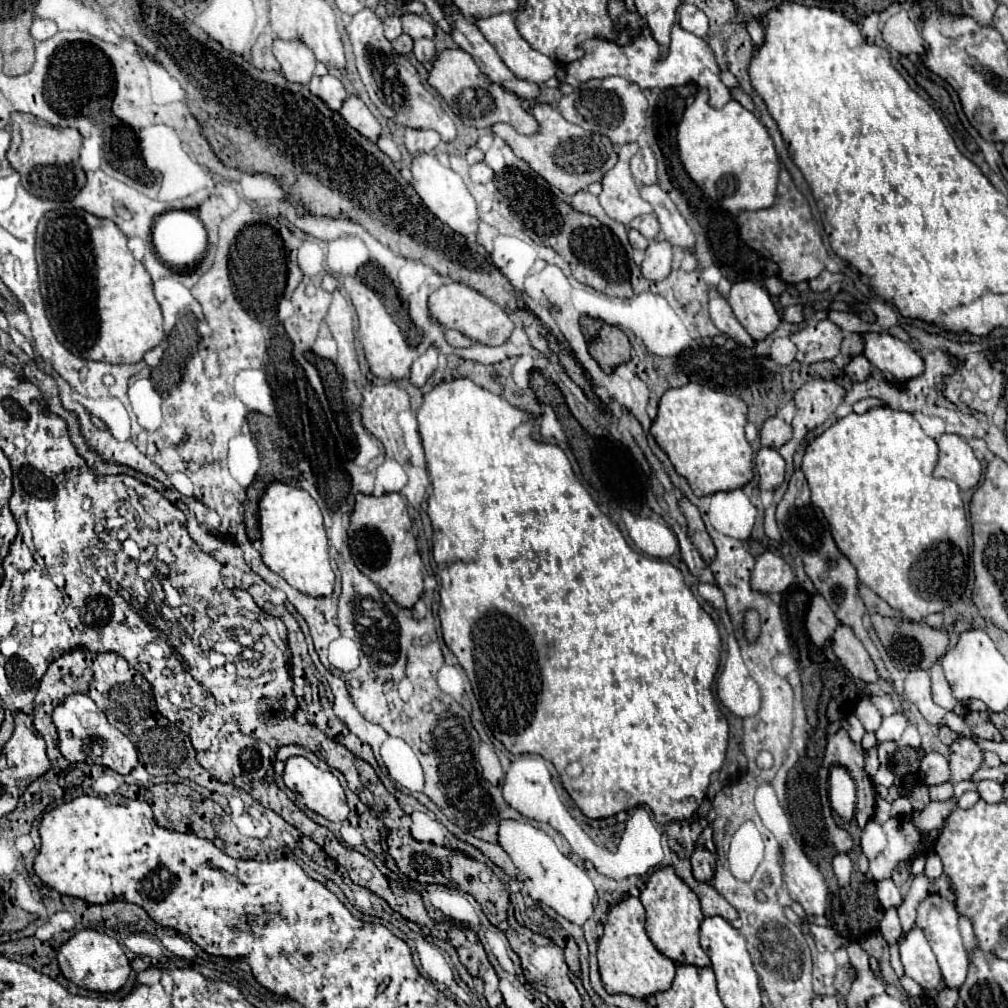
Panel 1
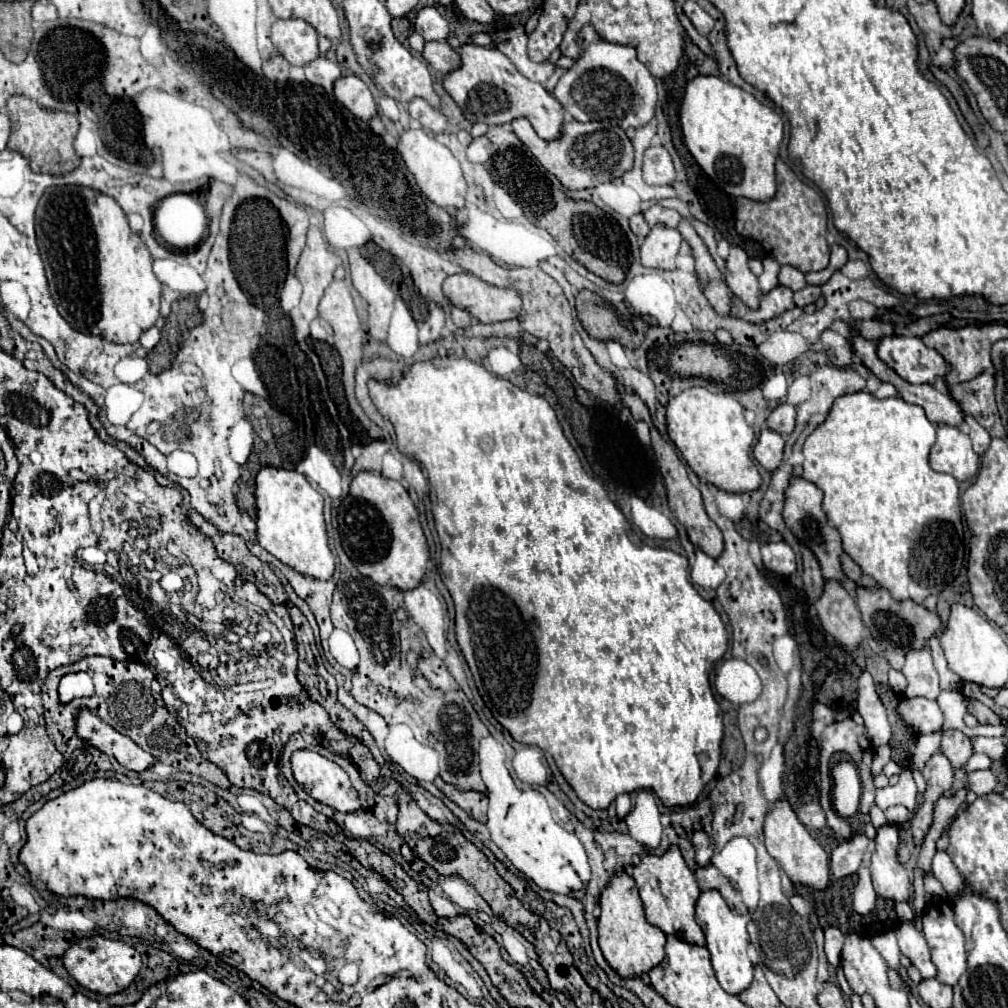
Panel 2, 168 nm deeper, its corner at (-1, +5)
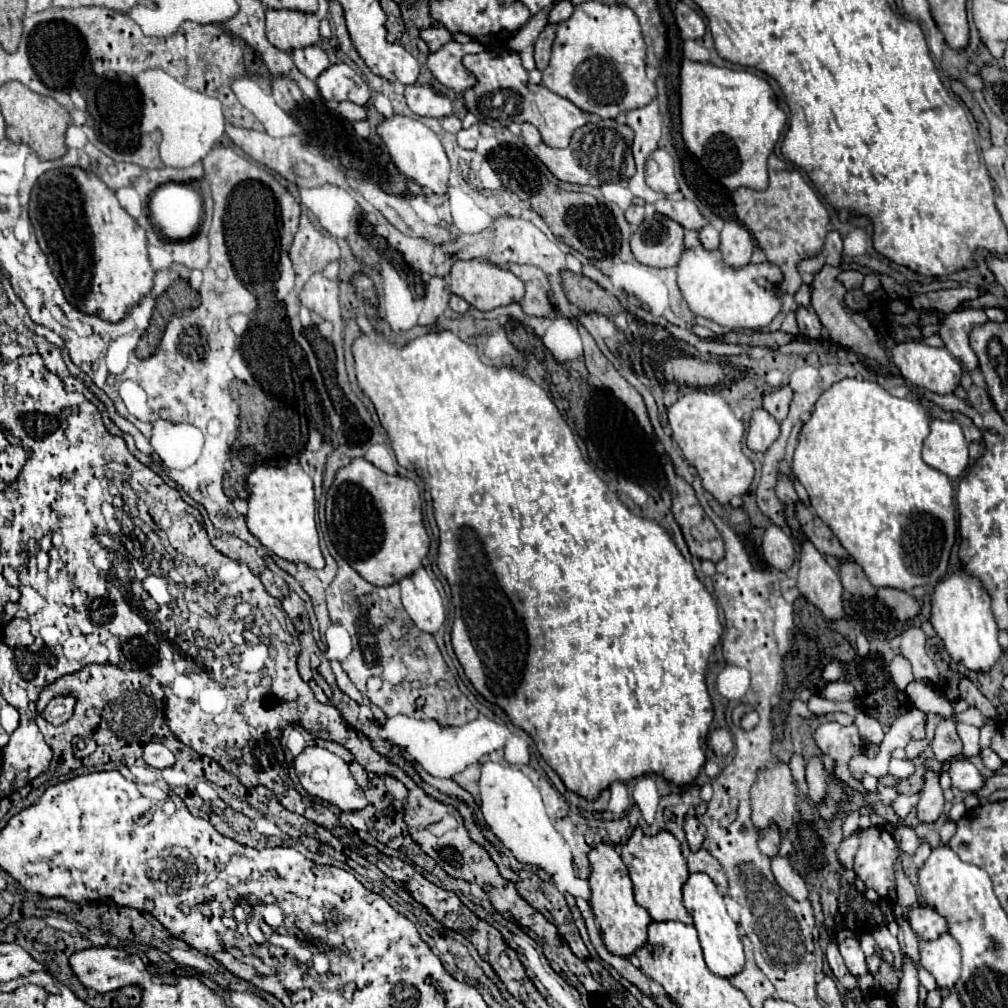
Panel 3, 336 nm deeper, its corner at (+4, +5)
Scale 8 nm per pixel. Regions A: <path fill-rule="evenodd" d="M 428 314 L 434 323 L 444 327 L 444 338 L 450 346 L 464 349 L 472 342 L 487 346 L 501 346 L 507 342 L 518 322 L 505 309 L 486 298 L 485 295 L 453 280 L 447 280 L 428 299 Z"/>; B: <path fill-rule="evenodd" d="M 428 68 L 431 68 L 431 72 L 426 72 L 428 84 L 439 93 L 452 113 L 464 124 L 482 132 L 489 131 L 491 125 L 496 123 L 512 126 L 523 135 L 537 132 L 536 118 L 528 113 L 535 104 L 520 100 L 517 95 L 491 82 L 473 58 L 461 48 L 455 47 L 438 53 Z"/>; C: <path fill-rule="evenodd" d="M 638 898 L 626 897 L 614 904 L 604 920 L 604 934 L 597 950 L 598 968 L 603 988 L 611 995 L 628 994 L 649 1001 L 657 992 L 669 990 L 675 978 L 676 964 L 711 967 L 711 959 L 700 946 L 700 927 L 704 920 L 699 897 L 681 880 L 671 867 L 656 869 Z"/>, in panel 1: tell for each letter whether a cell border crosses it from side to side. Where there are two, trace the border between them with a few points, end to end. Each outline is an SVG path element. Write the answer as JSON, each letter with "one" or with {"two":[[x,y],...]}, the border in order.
{"A":{"two":[[444,329],[459,331],[472,341]]},"B":"one","C":{"two":[[640,897],[640,902],[645,911],[644,930],[646,935],[675,964]]}}

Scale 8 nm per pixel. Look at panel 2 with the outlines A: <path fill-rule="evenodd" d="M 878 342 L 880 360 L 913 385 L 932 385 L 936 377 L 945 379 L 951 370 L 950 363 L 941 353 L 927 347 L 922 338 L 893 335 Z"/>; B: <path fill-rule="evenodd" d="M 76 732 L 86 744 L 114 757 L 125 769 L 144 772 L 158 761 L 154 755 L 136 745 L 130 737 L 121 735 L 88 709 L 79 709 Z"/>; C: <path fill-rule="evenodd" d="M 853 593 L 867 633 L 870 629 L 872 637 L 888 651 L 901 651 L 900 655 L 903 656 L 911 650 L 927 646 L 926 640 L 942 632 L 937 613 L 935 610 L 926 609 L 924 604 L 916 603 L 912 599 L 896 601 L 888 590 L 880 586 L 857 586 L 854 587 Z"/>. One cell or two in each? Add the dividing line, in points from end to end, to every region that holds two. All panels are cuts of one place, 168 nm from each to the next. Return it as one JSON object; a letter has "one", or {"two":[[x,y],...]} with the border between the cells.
{"A":"one","B":"one","C":"one"}

